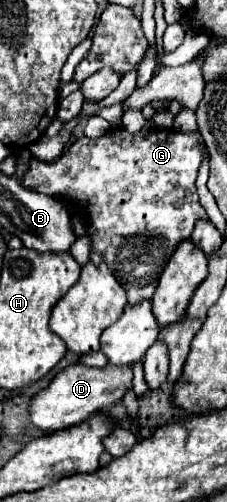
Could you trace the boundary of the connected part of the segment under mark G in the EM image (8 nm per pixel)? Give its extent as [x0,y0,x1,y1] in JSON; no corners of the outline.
[25,128,207,306]

